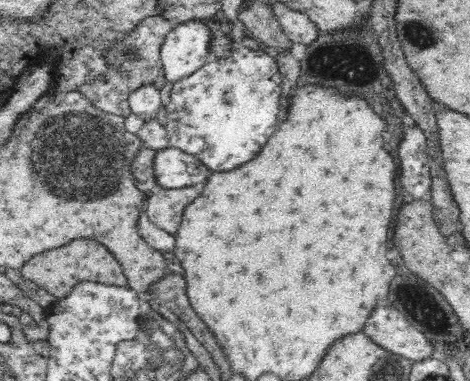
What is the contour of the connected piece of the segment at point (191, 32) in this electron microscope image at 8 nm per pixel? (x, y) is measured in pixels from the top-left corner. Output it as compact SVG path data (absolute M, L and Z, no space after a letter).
M195 19L174 23L165 34L160 50L166 80L174 83L211 60L213 42L218 33L215 20Z

